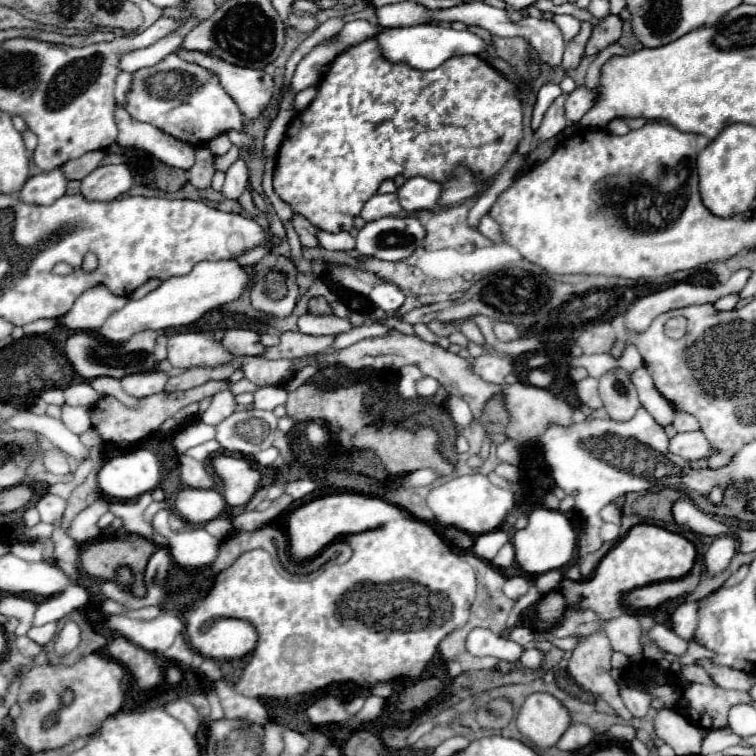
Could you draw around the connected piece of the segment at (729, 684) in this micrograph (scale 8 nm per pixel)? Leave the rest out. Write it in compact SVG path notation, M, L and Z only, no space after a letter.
M703 659L699 665L703 665L707 669L707 673L715 679L715 683L723 689L747 691L751 687L749 675L745 671L737 671L737 669L731 669L731 667L713 667L709 663L709 659Z

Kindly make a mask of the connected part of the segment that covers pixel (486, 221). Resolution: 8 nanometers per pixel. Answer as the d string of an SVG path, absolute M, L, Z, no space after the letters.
M485 215L477 227L477 231L481 231L487 239L491 239L493 243L503 243L503 233L501 227L497 225L497 221L491 215Z

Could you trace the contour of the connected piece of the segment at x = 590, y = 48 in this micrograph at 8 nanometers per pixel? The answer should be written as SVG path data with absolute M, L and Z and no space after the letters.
M609 15L609 17L601 19L593 27L593 35L585 47L585 55L597 55L599 51L609 47L611 43L619 41L621 35L623 35L623 21L619 15Z

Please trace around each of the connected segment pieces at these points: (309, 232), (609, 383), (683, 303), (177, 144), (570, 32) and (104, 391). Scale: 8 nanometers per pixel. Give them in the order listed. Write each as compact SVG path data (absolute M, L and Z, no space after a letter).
M295 213L293 219L291 219L291 223L293 223L293 229L295 229L295 233L299 235L299 239L301 239L301 243L303 243L305 247L315 247L315 245L317 245L315 227L313 227L309 221L303 221L303 219Z
M611 369L599 379L599 395L611 419L627 421L641 407L631 375L625 369Z
M741 269L737 271L725 285L717 285L717 287L699 287L699 285L689 285L689 283L677 283L673 287L667 287L667 289L661 289L657 293L651 293L643 299L637 299L625 313L625 327L633 333L643 333L647 331L647 327L651 325L651 321L665 313L665 311L671 311L671 309L679 309L679 307L689 307L689 305L697 305L697 303L715 303L717 299L721 299L723 295L729 295L729 293L735 293L735 291L741 291L747 283L747 279L751 277L751 271L749 269Z
M121 105L115 107L115 123L119 127L117 143L121 147L143 149L167 163L169 167L177 167L183 171L189 171L195 165L195 147L191 143L179 141L149 123L133 119Z
M553 15L549 19L559 27L565 43L571 43L577 37L579 29L581 29L581 21L577 17L573 17L573 15Z
M109 377L93 379L93 381L91 381L91 387L93 387L95 391L99 391L101 395L111 395L111 397L119 399L125 407L135 409L135 405L137 405L137 399L127 397L127 395L121 391L121 385L119 385L119 381L117 381L117 379L109 379Z

